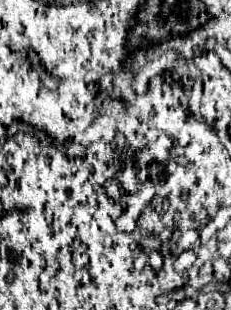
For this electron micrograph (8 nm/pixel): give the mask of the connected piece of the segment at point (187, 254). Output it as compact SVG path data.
M192 249L182 252L174 263L174 269L184 271L190 268L196 260L196 254Z

